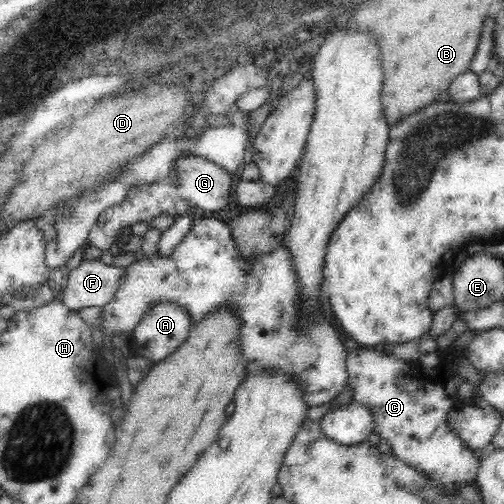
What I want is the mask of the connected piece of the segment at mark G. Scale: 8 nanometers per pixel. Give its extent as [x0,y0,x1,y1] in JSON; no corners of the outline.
[172,155,232,215]

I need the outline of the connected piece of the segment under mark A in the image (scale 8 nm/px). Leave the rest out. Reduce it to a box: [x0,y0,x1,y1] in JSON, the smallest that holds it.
[130,300,192,363]

